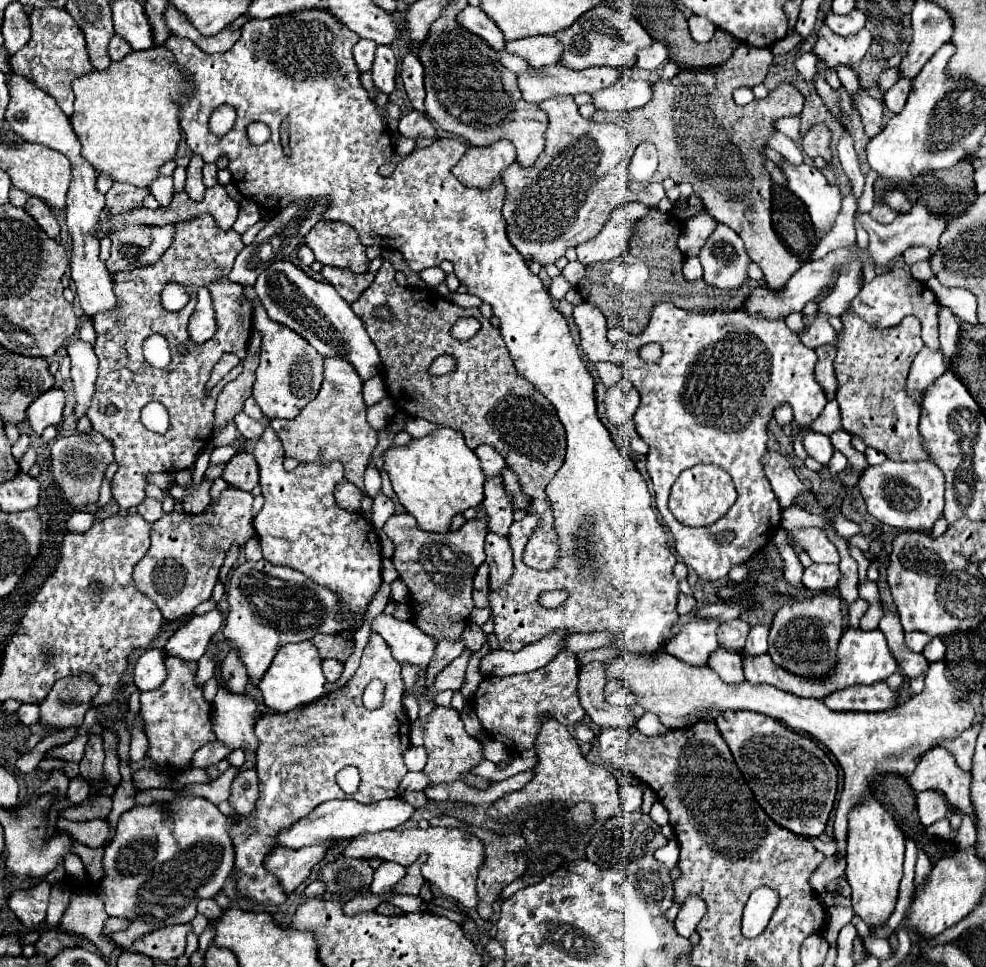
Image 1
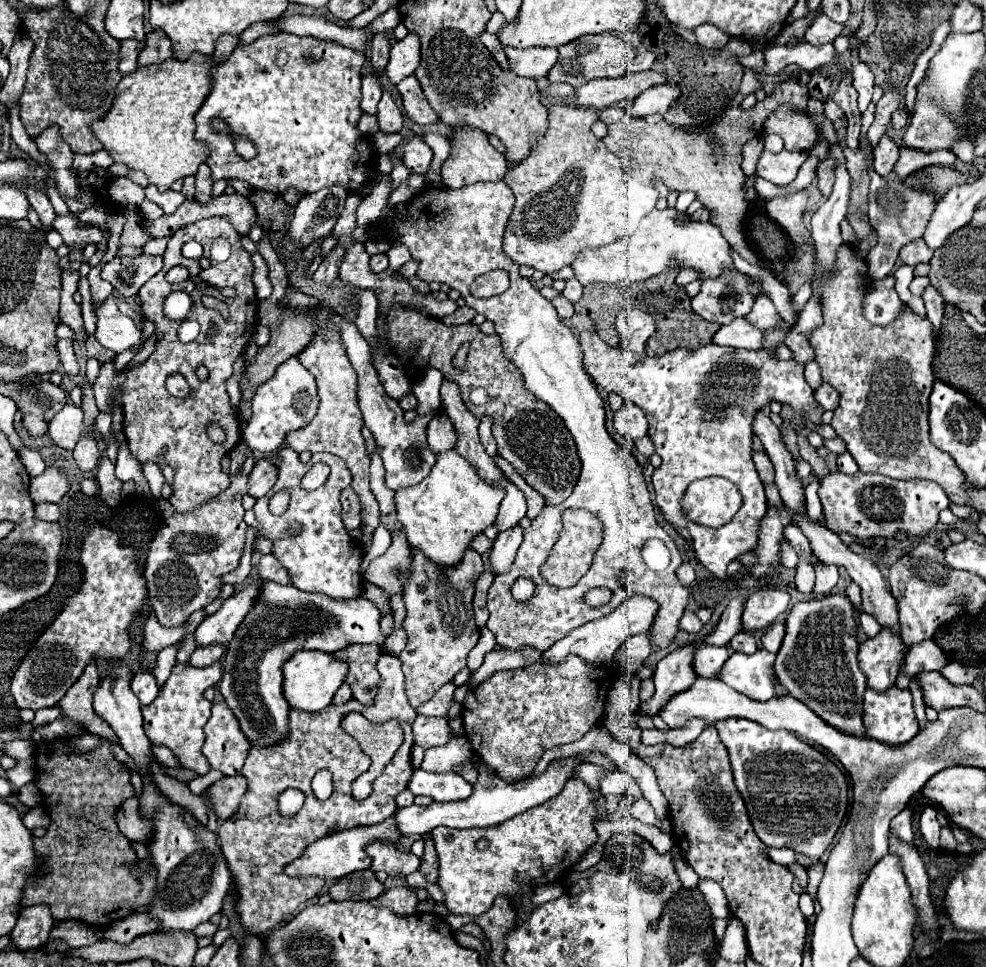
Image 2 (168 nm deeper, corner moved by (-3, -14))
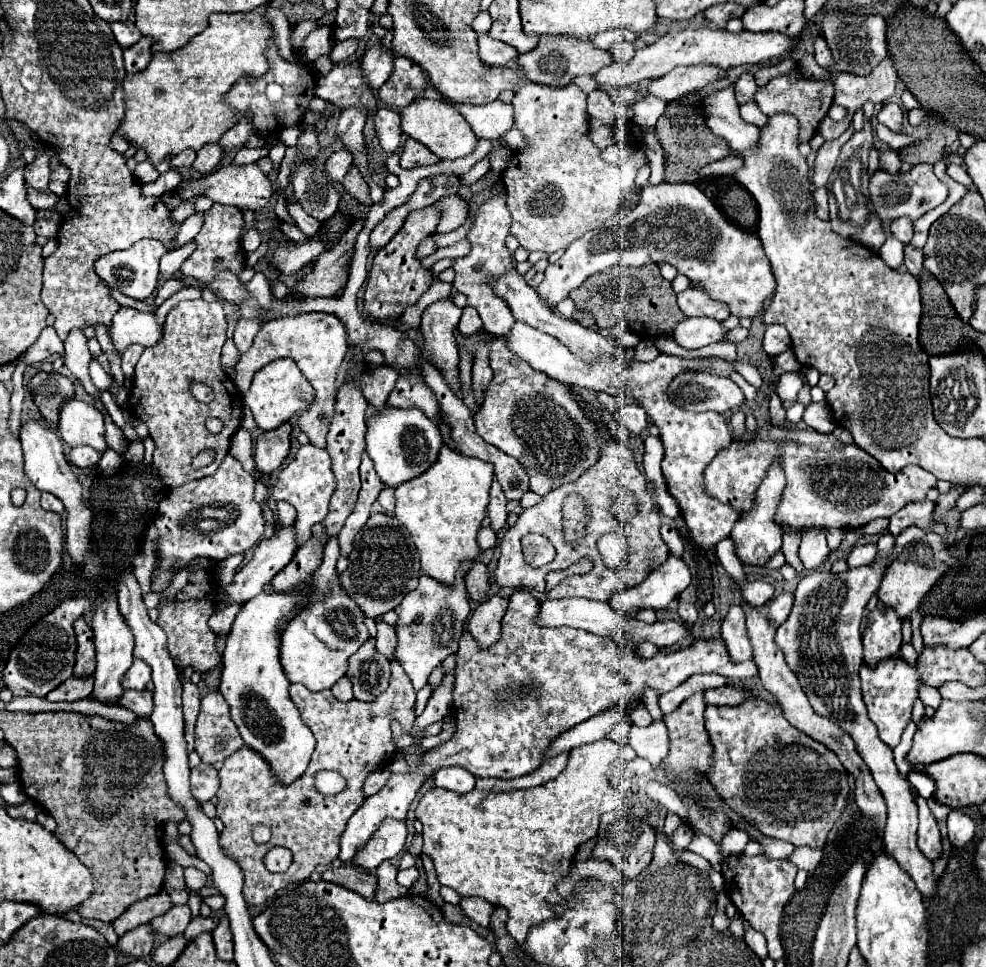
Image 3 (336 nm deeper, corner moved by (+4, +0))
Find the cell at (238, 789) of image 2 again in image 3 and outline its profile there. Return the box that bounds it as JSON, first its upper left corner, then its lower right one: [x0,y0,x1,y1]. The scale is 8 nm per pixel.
[190,763,218,803]

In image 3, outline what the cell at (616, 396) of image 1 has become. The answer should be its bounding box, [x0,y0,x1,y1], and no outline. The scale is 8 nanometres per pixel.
[616,405,648,435]

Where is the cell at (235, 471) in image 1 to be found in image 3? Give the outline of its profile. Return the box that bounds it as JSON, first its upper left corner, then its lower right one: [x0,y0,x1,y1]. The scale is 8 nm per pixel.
[254,423,292,475]

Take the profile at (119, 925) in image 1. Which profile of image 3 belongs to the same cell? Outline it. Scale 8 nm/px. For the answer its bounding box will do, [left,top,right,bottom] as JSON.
[152,905,192,937]

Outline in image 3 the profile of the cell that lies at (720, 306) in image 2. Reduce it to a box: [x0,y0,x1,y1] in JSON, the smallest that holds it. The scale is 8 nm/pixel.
[678,289,728,321]

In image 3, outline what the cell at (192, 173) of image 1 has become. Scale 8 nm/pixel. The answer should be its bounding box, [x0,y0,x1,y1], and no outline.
[192,143,224,175]

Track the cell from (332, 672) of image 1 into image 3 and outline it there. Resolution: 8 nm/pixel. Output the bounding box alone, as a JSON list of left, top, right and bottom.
[332,677,354,701]

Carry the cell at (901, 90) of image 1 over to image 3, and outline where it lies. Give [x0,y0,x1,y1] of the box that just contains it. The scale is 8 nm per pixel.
[878,103,904,133]

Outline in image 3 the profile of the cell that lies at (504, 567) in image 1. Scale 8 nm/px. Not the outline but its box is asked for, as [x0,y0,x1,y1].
[488,479,506,533]

